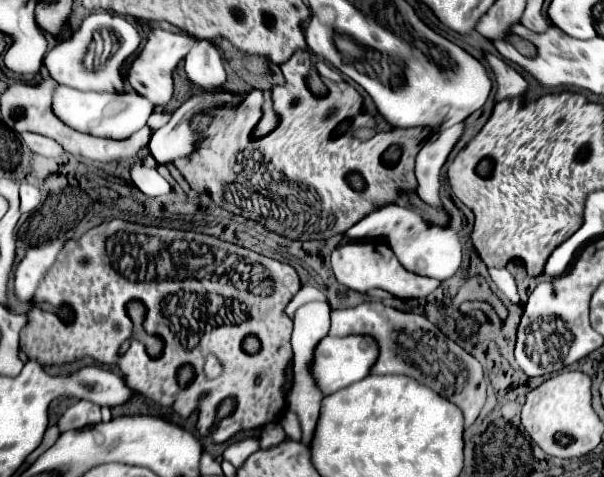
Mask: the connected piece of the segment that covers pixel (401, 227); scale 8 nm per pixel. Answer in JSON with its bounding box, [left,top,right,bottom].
[345,203,461,281]

